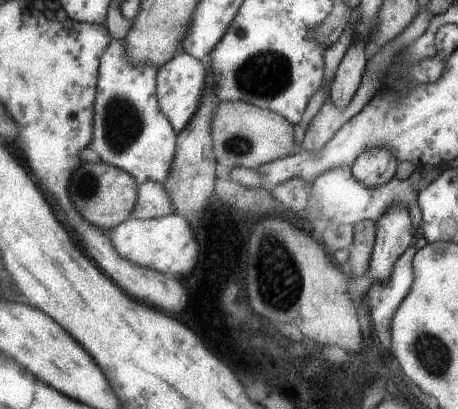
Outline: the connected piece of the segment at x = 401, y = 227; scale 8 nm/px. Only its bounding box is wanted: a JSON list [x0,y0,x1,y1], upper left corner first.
[368,203,416,285]

